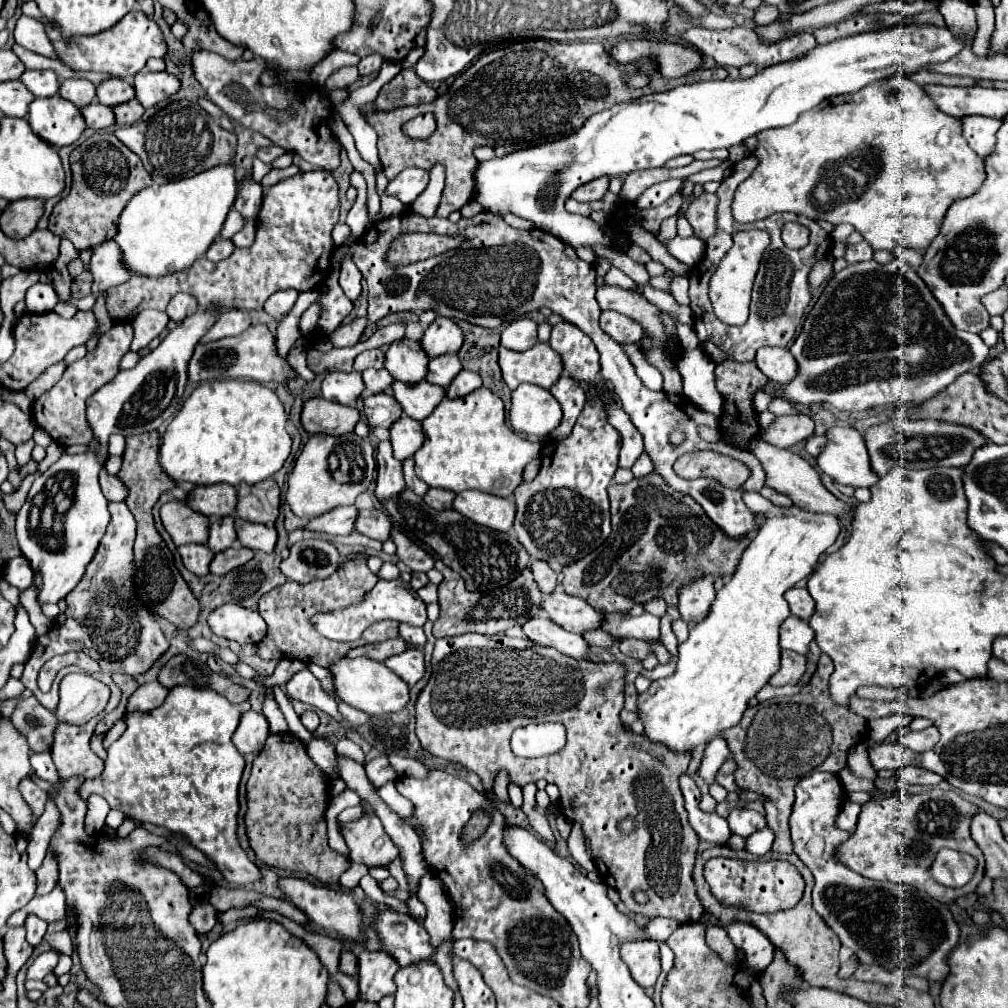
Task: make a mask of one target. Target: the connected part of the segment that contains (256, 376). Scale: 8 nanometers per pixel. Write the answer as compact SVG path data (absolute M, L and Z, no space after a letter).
M264 324L250 326L240 336L222 338L208 344L198 344L194 350L194 356L188 364L190 382L206 382L206 380L226 380L226 378L244 378L254 382L276 382L286 384L294 380L298 374L288 364L286 358L282 358L276 350L276 338Z

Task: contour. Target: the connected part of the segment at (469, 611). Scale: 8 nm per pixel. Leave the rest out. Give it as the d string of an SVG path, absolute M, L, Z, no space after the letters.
M436 560L434 564L436 570L444 574L444 580L438 586L438 598L442 598L442 610L440 618L434 624L434 636L436 638L446 638L446 636L460 636L466 632L478 632L478 634L500 634L508 628L522 626L526 618L536 616L540 612L540 602L542 602L542 592L538 590L534 576L530 568L524 568L518 578L514 578L508 586L502 586L500 590L488 592L488 594L476 594L466 590L464 578L444 566L442 560Z

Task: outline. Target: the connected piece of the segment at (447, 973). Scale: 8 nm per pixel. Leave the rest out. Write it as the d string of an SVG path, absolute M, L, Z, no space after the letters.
M450 942L442 944L438 948L438 952L434 954L434 960L438 962L438 966L442 968L442 974L444 974L444 980L446 984L452 988L452 990L458 990L458 984L454 980L454 974L452 974L452 960L450 960Z

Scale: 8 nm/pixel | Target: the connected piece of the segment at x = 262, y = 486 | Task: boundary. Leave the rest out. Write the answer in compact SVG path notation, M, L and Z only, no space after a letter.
M268 478L258 484L240 484L238 486L238 504L236 516L248 522L274 524L280 508L280 488Z

